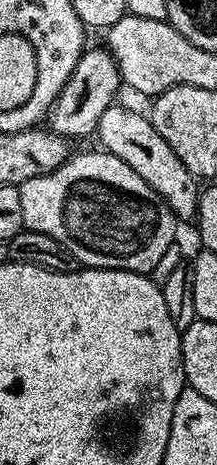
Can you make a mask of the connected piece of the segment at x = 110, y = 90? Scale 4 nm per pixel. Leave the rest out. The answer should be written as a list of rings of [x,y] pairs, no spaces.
[[[88,47],[84,51],[83,57],[77,62],[73,74],[69,74],[61,94],[51,105],[49,113],[50,131],[68,138],[74,138],[74,136],[94,137],[99,131],[101,114],[110,104],[116,103],[118,96],[115,95],[118,94],[119,88],[121,89],[121,77],[115,57],[106,47]]]

